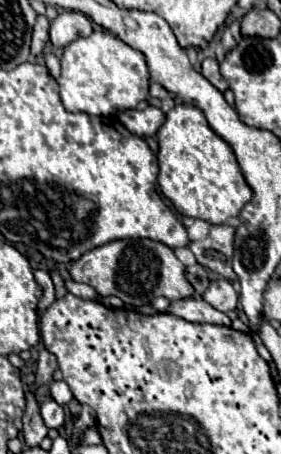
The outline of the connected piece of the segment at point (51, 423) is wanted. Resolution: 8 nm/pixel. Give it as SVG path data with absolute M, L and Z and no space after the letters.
M47 400L47 402L41 404L41 418L43 418L47 428L61 428L65 414L63 414L63 408L57 402Z

